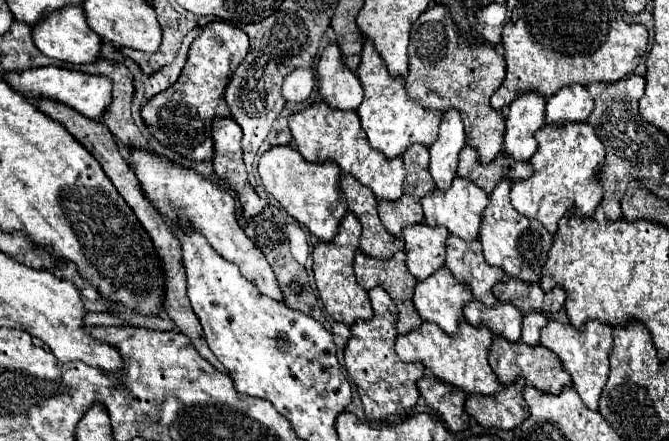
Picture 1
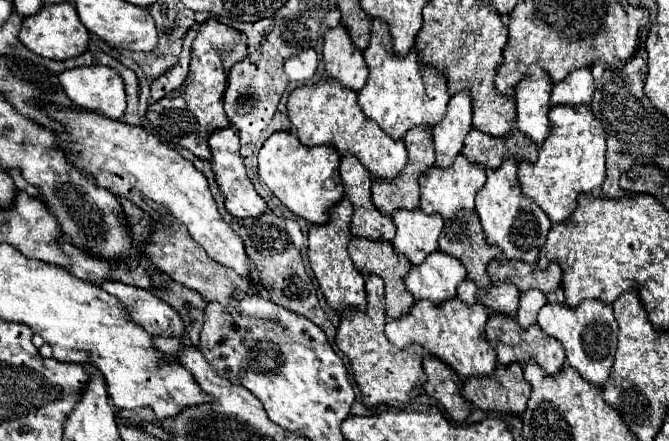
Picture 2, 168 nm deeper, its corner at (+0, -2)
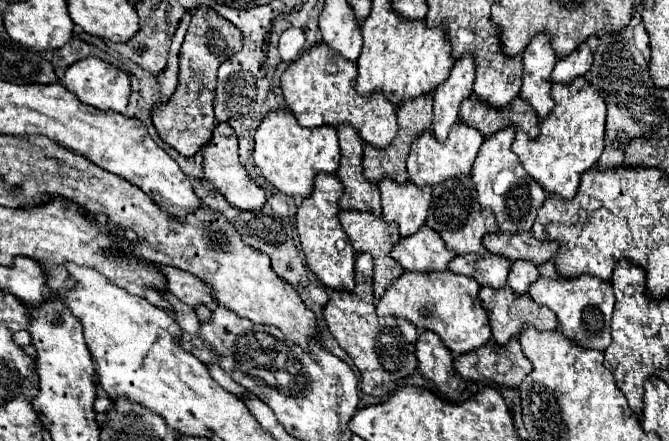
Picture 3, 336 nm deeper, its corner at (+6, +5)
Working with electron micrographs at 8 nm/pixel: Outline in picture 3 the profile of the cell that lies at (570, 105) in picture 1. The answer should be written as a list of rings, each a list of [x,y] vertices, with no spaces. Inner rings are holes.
[[[582,42],[572,54],[560,58],[552,70],[552,82],[568,84],[578,76],[584,76],[592,66],[592,52],[586,42]]]

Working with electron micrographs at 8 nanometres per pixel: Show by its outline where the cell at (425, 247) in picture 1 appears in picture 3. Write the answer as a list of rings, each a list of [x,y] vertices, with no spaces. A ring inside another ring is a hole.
[[[390,178],[380,180],[378,186],[382,200],[382,218],[386,222],[396,222],[402,236],[410,236],[426,224],[428,204],[432,198],[430,186],[420,188],[410,180],[396,184]]]

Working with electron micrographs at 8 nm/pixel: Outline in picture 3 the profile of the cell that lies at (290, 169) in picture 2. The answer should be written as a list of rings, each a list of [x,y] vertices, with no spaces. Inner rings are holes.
[[[272,110],[268,112],[254,136],[254,164],[262,170],[262,176],[274,184],[280,192],[306,198],[312,192],[314,176],[318,172],[334,174],[340,162],[340,146],[338,134],[332,126],[318,126],[318,128],[302,128],[292,112],[288,110]]]

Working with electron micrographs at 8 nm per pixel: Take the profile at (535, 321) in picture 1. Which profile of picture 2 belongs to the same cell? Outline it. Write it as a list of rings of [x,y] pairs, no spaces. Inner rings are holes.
[[[526,291],[520,295],[520,307],[518,307],[518,315],[516,321],[520,327],[530,327],[536,323],[536,315],[538,311],[546,305],[546,295],[542,295],[542,291]]]

